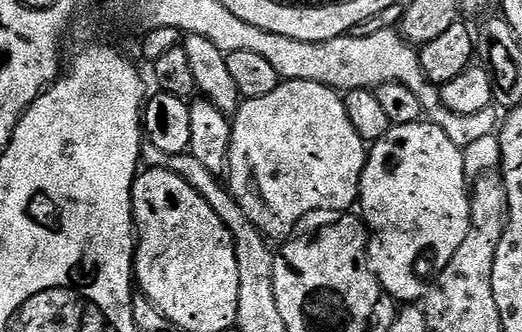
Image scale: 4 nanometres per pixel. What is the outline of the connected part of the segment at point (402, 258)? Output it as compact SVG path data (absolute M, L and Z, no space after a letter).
M417 122L415 124L398 124L375 141L367 149L368 160L362 170L360 179L359 211L368 226L368 264L386 290L386 294L397 302L416 302L426 291L425 281L420 281L416 273L416 263L423 252L432 252L437 265L443 266L454 258L458 246L462 246L470 230L470 176L464 173L465 153L437 124Z

